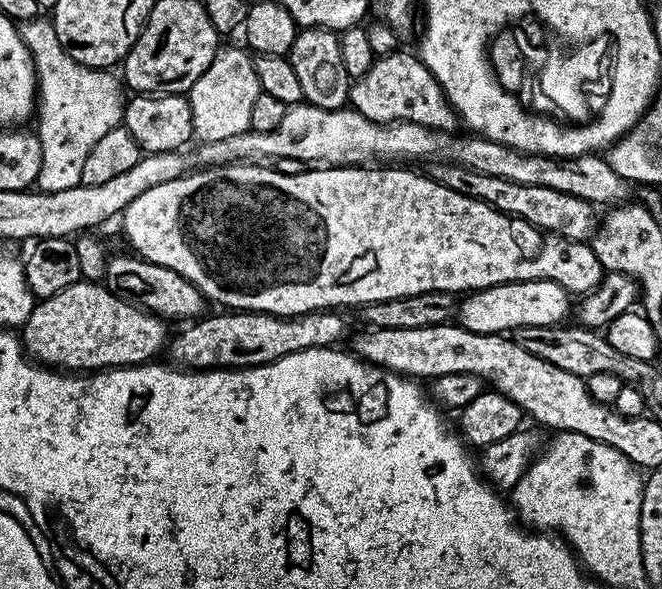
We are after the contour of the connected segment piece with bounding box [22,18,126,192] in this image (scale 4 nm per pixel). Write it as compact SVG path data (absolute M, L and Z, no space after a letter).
M37 18L23 25L22 35L28 53L32 55L32 64L36 67L36 86L38 89L38 135L42 146L42 170L38 170L35 187L41 192L57 192L70 190L81 185L82 166L86 166L86 158L90 158L90 150L98 146L98 141L110 130L121 127L126 107L125 85L115 71L101 70L82 66L70 58L70 54L58 42L58 34L54 30L51 19Z

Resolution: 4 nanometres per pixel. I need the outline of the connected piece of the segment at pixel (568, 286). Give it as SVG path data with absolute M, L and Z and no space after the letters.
M231 162L227 164L219 164L216 167L201 167L199 170L193 170L182 178L174 178L174 182L165 182L163 186L154 186L154 190L146 190L146 194L138 194L138 198L134 198L134 202L130 202L130 206L126 206L122 213L122 221L124 220L124 236L132 243L131 251L139 256L142 260L149 260L158 266L166 266L170 270L174 270L178 274L182 274L182 278L186 278L193 286L199 290L204 296L205 301L216 304L224 304L228 310L243 310L246 312L271 312L273 316L301 316L303 312L315 312L317 310L340 310L345 306L343 304L356 304L355 306L363 306L370 302L382 302L390 298L402 298L410 294L422 294L423 292L451 292L453 294L467 294L477 288L489 288L490 286L498 286L499 284L509 284L510 282L522 282L523 280L549 280L550 282L558 282L558 286L565 288L570 294L587 294L593 292L598 286L598 282L603 278L605 271L602 262L598 262L598 258L594 254L591 243L583 240L568 240L561 234L545 234L539 228L536 228L528 221L520 219L519 216L507 216L504 212L494 210L486 202L475 200L474 198L466 198L466 194L458 194L454 190L450 190L446 186L442 186L438 182L434 182L427 174L420 176L416 172L411 172L411 167L408 166L316 166L311 170L306 170L302 174L282 174L276 171L275 167L259 168L259 163L256 162Z

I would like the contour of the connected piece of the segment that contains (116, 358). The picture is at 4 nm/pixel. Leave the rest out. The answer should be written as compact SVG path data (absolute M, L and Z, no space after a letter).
M82 278L35 305L29 320L22 326L22 343L25 353L37 364L69 374L91 374L105 368L133 368L135 364L155 361L159 357L156 355L165 351L170 339L168 328L169 325L154 313L130 302L122 302L122 298L115 296L103 283Z

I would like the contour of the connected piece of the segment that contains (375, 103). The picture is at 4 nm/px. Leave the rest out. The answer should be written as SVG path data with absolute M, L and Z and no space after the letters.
M397 50L373 59L370 70L364 76L355 77L348 89L348 104L358 114L379 124L410 122L432 128L435 132L455 133L458 113L452 107L448 93L436 80L419 55Z

